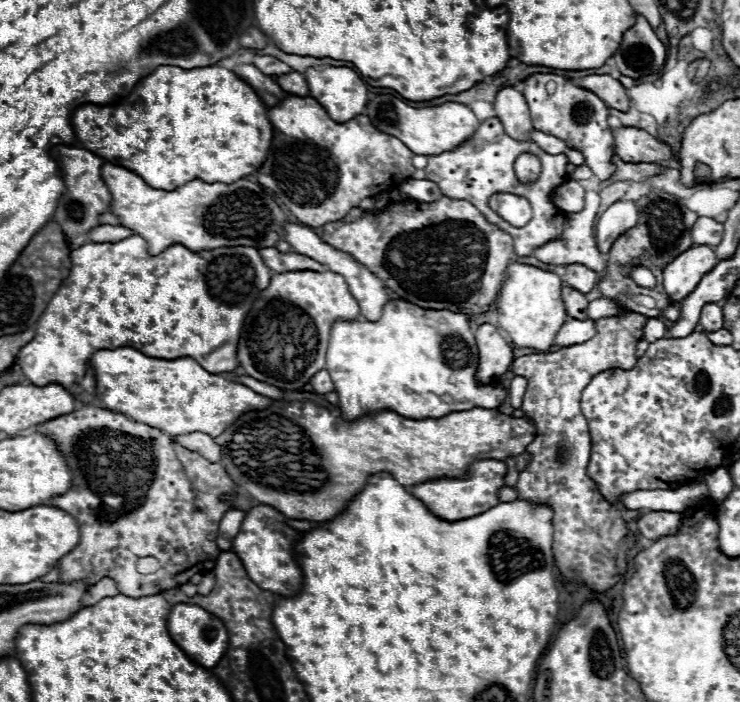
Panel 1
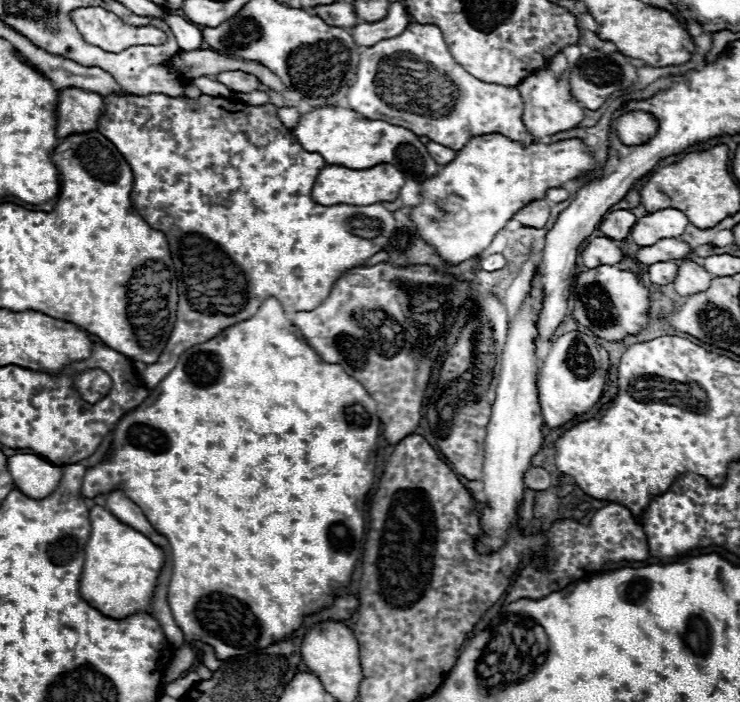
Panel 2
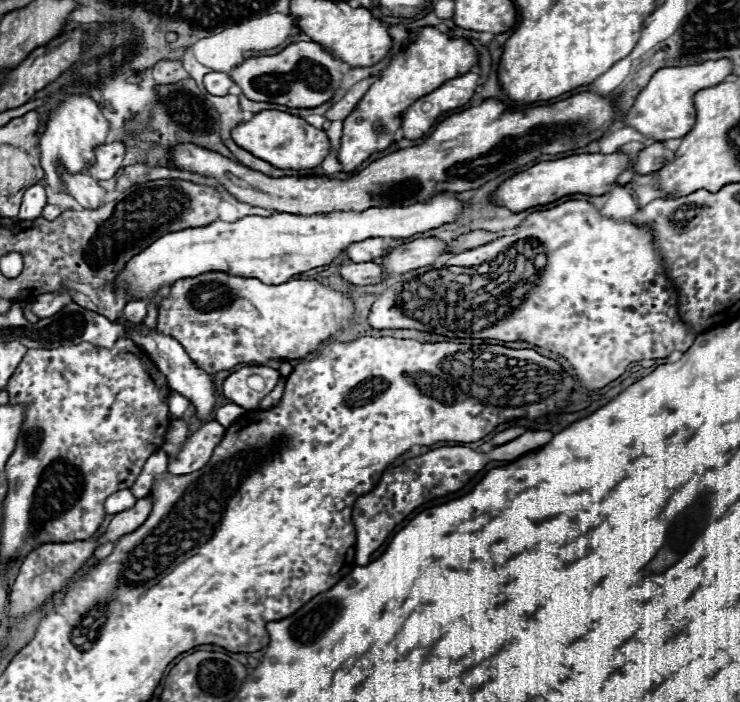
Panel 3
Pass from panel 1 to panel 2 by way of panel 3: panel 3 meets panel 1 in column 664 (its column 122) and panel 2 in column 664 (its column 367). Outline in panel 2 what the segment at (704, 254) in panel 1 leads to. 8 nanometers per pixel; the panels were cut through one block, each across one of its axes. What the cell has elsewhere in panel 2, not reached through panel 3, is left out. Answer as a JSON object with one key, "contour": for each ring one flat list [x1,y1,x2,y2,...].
{"contour":[[666,208,656,214,648,214,640,218,632,228,632,242,638,246,656,244,666,236,682,236,684,228,688,226,688,218,684,212,676,208]]}

